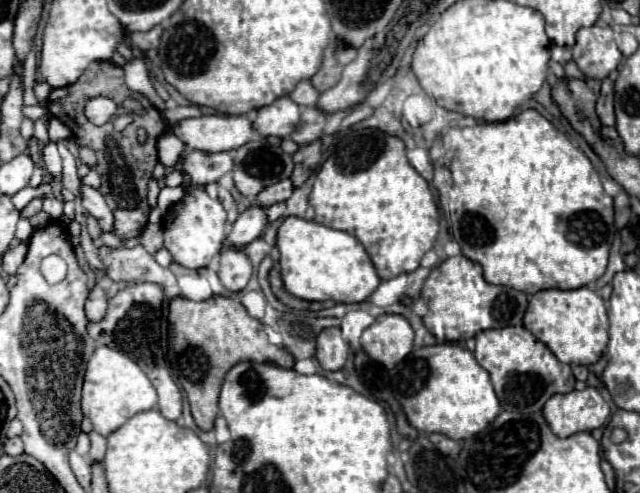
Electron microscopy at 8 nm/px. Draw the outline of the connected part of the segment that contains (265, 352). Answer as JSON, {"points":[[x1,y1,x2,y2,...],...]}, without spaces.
{"points":[[176,297,168,305,168,321,172,325,170,367,176,381,186,391,194,421,200,429,210,431,218,415,218,393,224,375,238,361,266,361,280,367,292,367,294,357,268,341,264,325,250,317,244,305,232,297,210,297,206,301,188,301]]}

